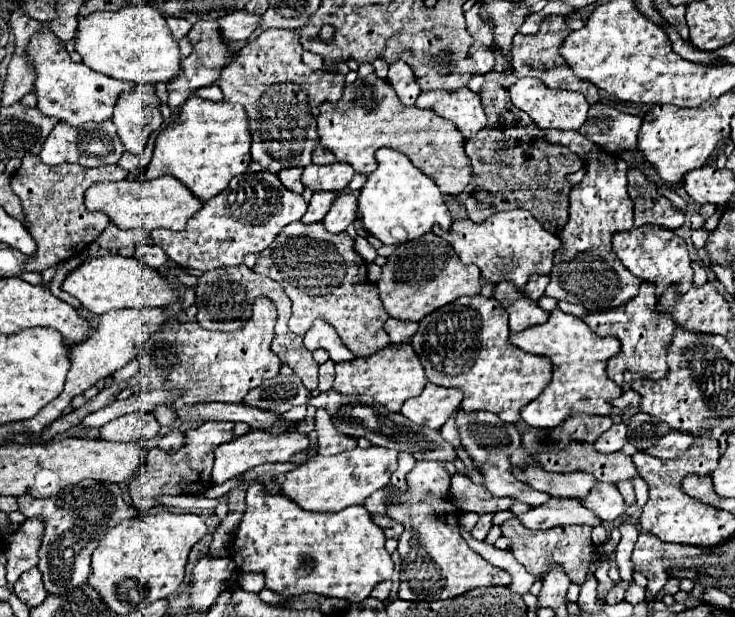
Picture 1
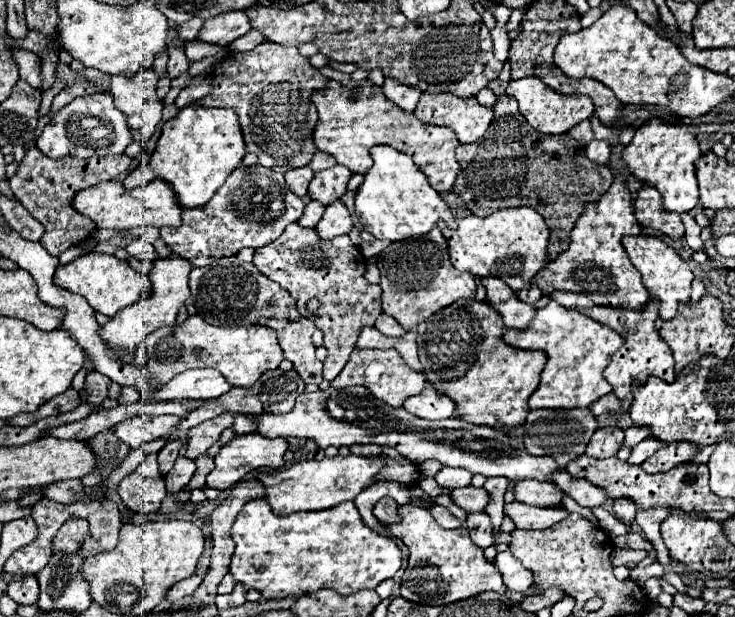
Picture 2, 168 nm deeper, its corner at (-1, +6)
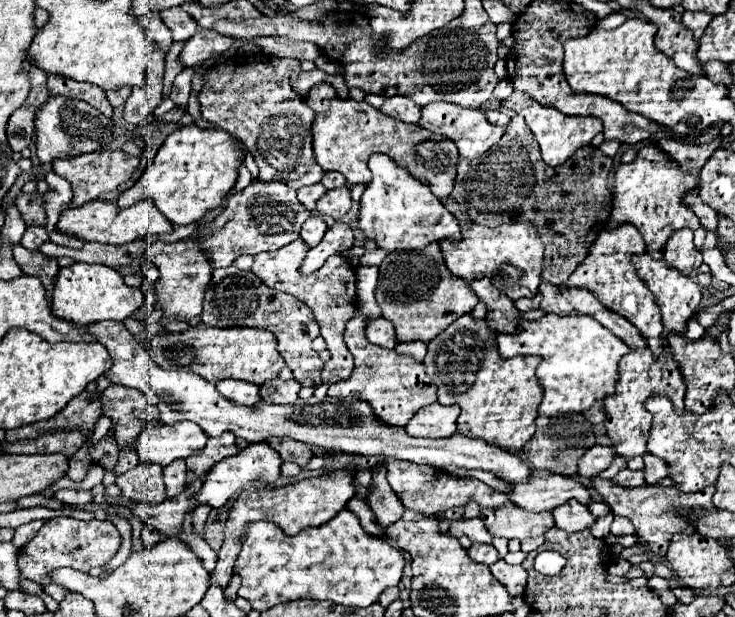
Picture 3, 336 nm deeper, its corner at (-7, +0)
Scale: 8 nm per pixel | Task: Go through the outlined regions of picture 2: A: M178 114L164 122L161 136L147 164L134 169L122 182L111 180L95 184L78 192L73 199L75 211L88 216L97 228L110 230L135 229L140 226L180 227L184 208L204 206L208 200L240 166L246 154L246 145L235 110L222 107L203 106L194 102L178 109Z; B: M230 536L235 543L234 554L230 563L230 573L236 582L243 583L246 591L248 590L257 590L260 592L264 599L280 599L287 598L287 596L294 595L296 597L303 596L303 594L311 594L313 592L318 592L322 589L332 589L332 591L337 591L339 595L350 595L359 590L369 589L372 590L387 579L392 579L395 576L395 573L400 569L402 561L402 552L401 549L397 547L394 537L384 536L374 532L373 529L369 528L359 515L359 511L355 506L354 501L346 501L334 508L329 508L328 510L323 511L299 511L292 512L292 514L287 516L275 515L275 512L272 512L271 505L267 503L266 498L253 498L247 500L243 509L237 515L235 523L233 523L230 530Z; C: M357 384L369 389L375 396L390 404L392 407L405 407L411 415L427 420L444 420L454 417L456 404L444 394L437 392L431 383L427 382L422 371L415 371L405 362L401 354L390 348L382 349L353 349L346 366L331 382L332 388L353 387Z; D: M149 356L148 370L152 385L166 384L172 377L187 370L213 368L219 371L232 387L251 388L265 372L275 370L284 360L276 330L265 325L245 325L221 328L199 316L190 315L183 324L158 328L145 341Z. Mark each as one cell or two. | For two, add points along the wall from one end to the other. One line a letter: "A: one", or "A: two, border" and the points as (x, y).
A: two, border (122, 181), (125, 187), (134, 188), (156, 177), (163, 179), (172, 188), (183, 208)
B: one
C: two, border (427, 382), (418, 393), (411, 395), (403, 404)
D: one

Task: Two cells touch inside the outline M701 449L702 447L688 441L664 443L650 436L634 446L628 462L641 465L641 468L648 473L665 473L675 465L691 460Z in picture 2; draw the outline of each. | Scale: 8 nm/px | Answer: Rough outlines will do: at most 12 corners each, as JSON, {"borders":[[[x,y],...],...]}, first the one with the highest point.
{"borders":[[[647,437],[634,446],[628,462],[640,465],[667,446]],[[688,441],[667,443],[640,465],[648,473],[669,472],[701,449]]]}

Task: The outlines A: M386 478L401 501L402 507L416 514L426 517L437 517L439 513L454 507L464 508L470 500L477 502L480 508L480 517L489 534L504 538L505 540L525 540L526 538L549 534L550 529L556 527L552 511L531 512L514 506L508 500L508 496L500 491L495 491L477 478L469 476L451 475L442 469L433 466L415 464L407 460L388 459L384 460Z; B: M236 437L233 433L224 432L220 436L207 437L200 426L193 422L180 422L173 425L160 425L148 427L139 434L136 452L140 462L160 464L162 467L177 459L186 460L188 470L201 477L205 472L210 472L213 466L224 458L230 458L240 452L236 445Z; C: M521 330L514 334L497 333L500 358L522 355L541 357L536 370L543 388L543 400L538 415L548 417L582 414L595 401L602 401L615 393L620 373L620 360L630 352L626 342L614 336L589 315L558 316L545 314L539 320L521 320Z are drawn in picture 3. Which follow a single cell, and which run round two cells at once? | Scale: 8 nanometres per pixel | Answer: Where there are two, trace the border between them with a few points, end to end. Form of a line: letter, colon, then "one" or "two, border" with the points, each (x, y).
A: one
B: two, border (208, 437), (203, 449), (185, 459)
C: one

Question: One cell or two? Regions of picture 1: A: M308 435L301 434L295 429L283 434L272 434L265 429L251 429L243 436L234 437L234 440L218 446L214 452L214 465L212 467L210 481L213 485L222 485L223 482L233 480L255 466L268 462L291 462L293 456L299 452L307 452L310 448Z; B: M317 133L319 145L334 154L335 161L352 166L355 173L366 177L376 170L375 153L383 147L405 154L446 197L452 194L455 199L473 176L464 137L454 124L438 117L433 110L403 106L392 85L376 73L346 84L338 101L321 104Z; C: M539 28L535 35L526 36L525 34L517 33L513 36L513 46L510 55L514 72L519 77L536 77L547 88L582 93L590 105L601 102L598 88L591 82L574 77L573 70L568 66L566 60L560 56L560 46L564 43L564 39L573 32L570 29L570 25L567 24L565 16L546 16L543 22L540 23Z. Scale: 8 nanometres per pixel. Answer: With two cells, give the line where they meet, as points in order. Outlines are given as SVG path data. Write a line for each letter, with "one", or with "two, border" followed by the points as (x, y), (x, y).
A: one
B: one
C: one

